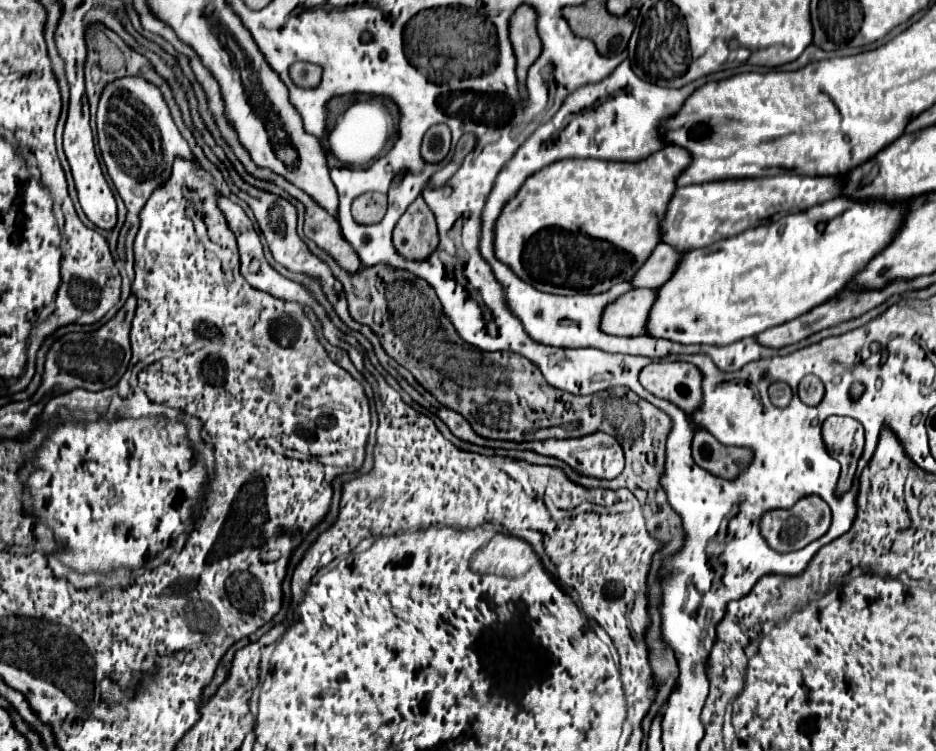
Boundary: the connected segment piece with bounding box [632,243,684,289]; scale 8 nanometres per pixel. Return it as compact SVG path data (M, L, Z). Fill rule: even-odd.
M660 243L642 265L642 269L634 275L632 285L658 289L660 285L664 285L664 281L668 281L668 277L672 277L672 269L676 269L676 261L680 261L680 257L684 257L684 253L672 249L672 245Z

